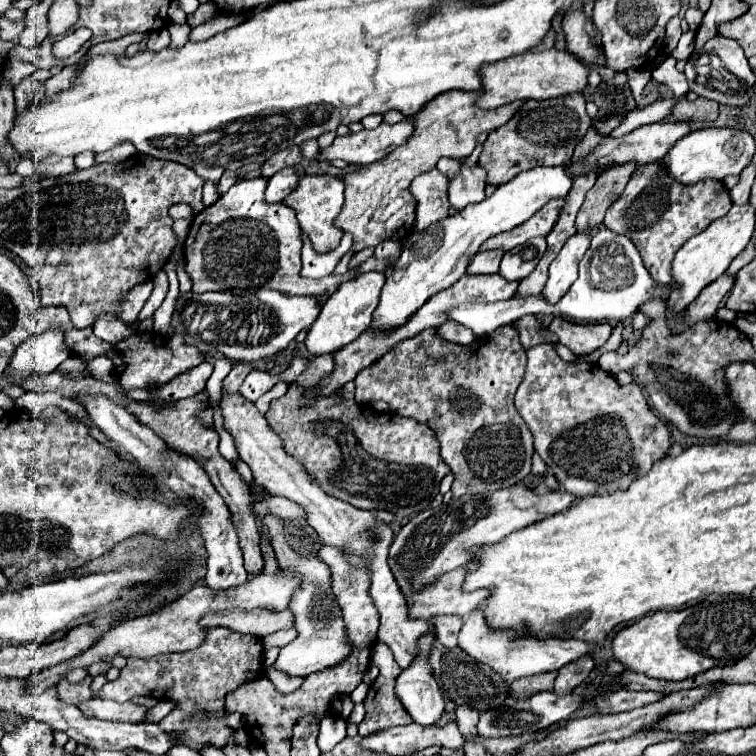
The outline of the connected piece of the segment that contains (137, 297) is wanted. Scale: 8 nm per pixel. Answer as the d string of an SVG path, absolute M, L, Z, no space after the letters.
M151 280L145 284L137 284L137 288L133 288L133 292L129 292L129 296L125 296L125 300L121 300L121 320L125 320L125 322L137 320L151 290L153 290Z

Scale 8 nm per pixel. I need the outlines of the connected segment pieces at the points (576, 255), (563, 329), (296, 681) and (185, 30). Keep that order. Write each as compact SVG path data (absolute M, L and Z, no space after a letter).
M589 230L585 234L573 234L559 256L549 266L549 280L545 288L541 290L543 298L549 304L557 304L565 292L571 288L571 284L577 278L577 264L581 262L581 256L585 254L585 248L589 248L589 240L595 230Z
M555 318L549 324L549 330L559 336L559 342L567 346L575 354L591 354L601 348L609 336L613 326L609 322L603 324L575 324L565 318Z
M265 666L265 676L273 682L273 686L275 686L281 694L295 692L295 690L301 686L301 678L289 676L289 674L285 674L285 672L279 672L275 666Z
M169 24L169 32L171 32L171 44L181 46L189 40L191 26L189 24Z

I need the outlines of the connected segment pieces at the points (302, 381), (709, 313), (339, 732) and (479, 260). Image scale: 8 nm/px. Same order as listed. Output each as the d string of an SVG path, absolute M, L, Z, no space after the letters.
M331 354L311 356L305 372L301 376L297 376L295 384L303 386L303 388L309 388L311 384L317 384L321 374L329 374L329 372L333 372L333 358L331 358Z
M721 276L719 280L709 284L697 296L697 300L693 300L693 304L687 308L687 312L685 312L687 326L693 326L701 320L711 320L723 300L723 296L733 288L733 284L735 284L735 276Z
M325 716L321 720L321 732L317 738L321 752L329 752L343 738L345 738L345 720L339 716Z
M493 248L489 252L479 252L473 258L473 264L469 264L467 274L495 274L499 272L499 262L503 258L505 250L501 248Z

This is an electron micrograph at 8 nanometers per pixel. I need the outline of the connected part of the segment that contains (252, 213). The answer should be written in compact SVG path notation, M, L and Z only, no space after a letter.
M245 178L235 182L225 196L215 204L207 206L193 218L191 230L183 244L185 270L191 278L193 292L257 292L257 290L279 290L295 296L317 296L325 292L333 294L341 282L369 270L387 272L391 270L379 258L371 258L357 270L343 276L325 276L319 280L301 278L301 228L293 208L285 204L269 204L265 200L267 178Z

